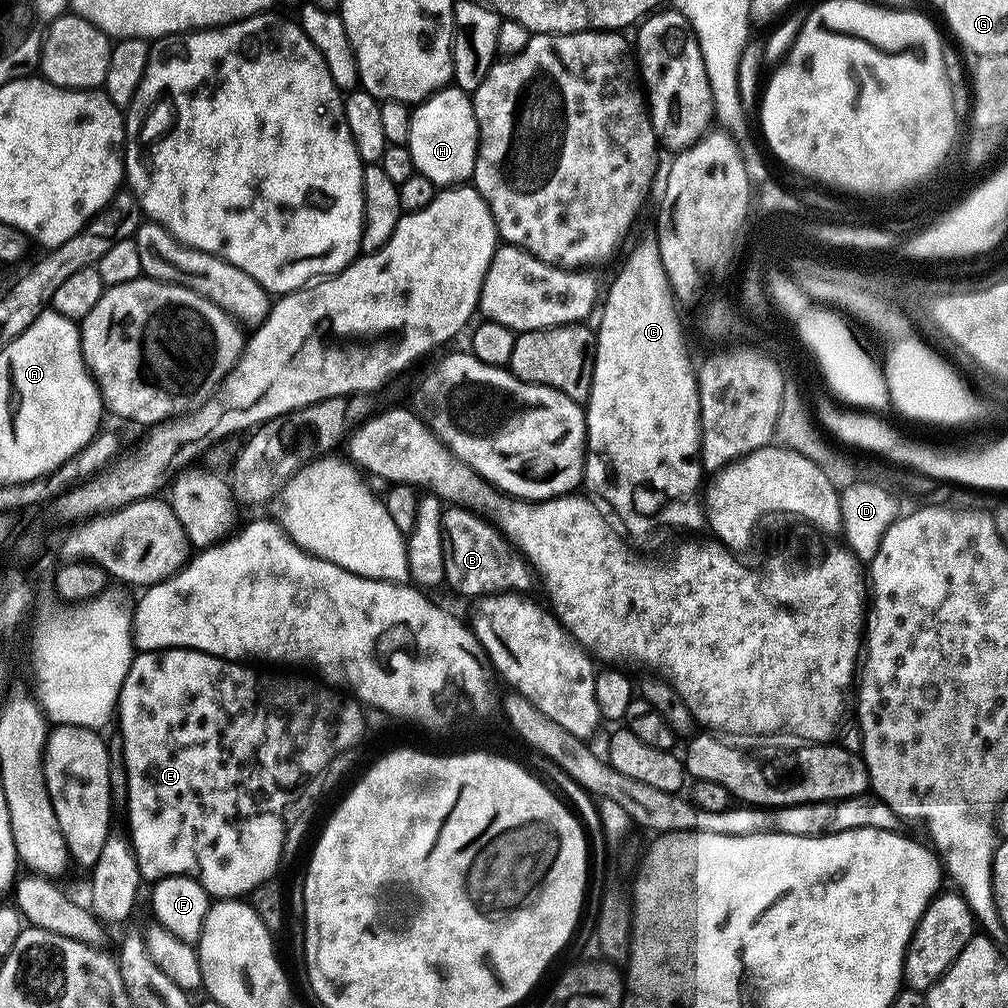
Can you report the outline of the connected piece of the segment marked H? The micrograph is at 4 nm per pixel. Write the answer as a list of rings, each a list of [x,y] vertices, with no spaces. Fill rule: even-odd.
[[[455,86],[442,88],[429,96],[427,100],[412,108],[412,122],[410,126],[410,138],[407,145],[410,154],[414,158],[416,172],[421,176],[430,178],[437,186],[460,186],[471,181],[472,171],[476,165],[476,146],[478,143],[478,129],[476,115],[472,109],[469,93]]]

